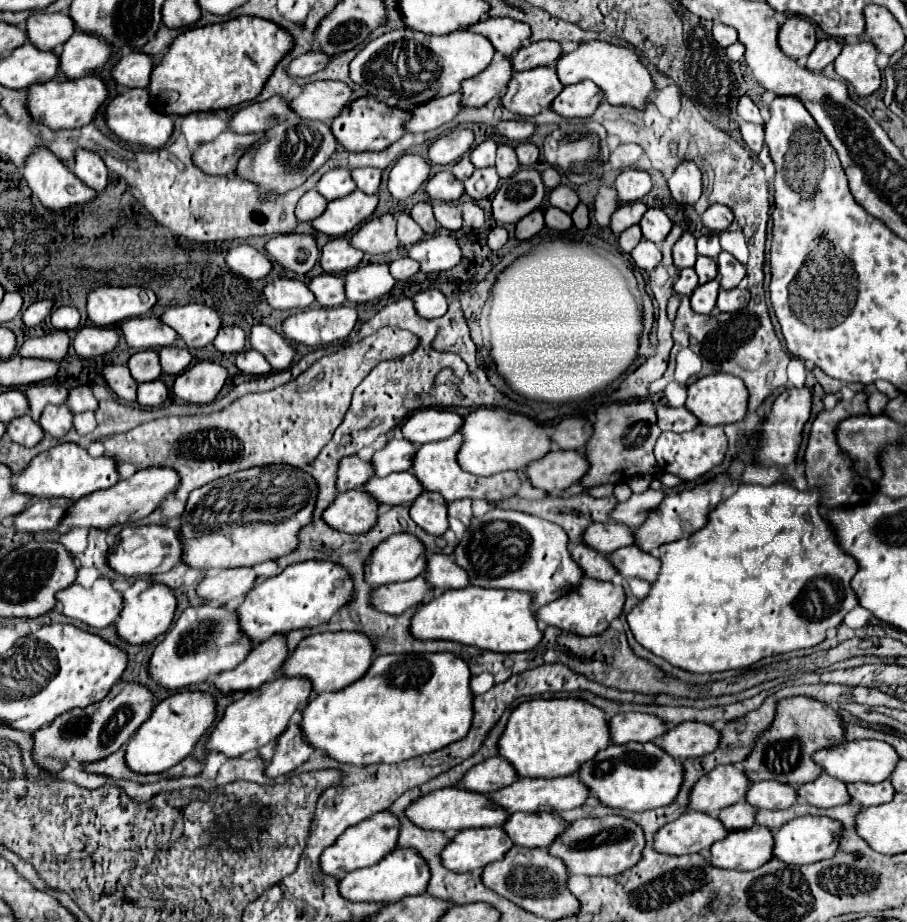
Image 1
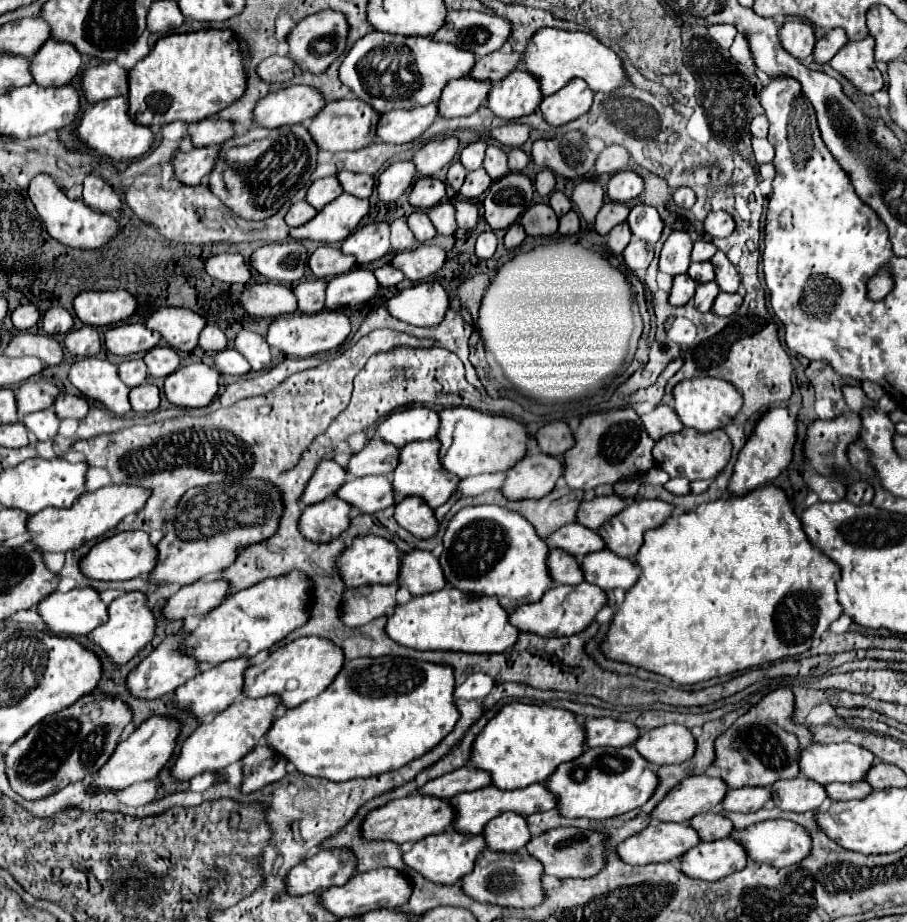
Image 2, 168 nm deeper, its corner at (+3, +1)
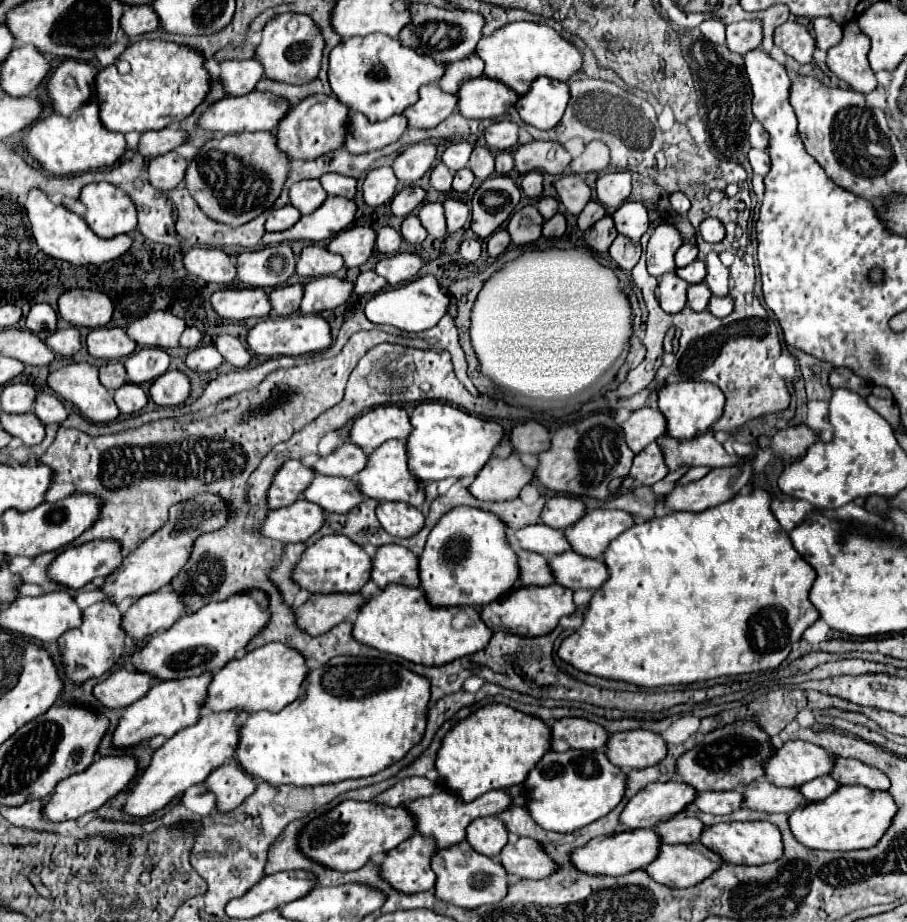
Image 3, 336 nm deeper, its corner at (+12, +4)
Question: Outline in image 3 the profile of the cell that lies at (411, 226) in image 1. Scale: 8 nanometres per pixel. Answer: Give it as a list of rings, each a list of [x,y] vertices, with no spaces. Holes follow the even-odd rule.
[[[384,226],[378,230],[378,238],[376,238],[376,248],[380,254],[396,254],[398,248],[402,244],[402,236],[390,228],[390,226]]]

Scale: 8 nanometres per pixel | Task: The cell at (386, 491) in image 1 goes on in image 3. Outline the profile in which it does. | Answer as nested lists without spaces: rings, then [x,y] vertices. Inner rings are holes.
[[[316,476],[312,484],[304,490],[302,498],[318,504],[324,512],[346,514],[362,502],[362,492],[352,484],[352,480],[336,476]]]

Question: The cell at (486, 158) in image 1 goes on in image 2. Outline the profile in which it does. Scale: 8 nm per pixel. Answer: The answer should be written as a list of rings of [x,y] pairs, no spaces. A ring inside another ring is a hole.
[[[475,141],[471,145],[467,145],[461,155],[459,155],[459,161],[463,163],[463,167],[467,171],[475,171],[483,165],[483,159],[485,159],[485,149],[487,149],[487,143],[485,141]]]

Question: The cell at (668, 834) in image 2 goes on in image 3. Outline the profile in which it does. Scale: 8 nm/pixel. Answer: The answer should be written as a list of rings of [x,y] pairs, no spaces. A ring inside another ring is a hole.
[[[628,830],[614,836],[598,836],[590,840],[588,844],[572,850],[570,862],[578,872],[590,874],[590,876],[624,876],[638,868],[646,868],[660,850],[660,836],[656,836],[654,830]]]

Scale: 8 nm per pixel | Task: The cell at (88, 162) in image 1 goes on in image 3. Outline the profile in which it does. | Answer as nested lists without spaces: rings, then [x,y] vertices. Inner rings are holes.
[[[108,182],[84,186],[80,200],[88,208],[88,226],[106,240],[116,238],[118,234],[132,234],[138,228],[138,214],[134,202],[126,192]]]

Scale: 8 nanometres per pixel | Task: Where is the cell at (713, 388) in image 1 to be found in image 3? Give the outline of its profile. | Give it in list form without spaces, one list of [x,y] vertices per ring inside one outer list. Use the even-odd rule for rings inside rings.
[[[676,382],[676,384],[666,384],[658,392],[658,410],[666,418],[666,434],[672,436],[674,440],[692,440],[708,430],[712,430],[714,422],[722,416],[724,410],[724,394],[716,384],[708,382]]]

